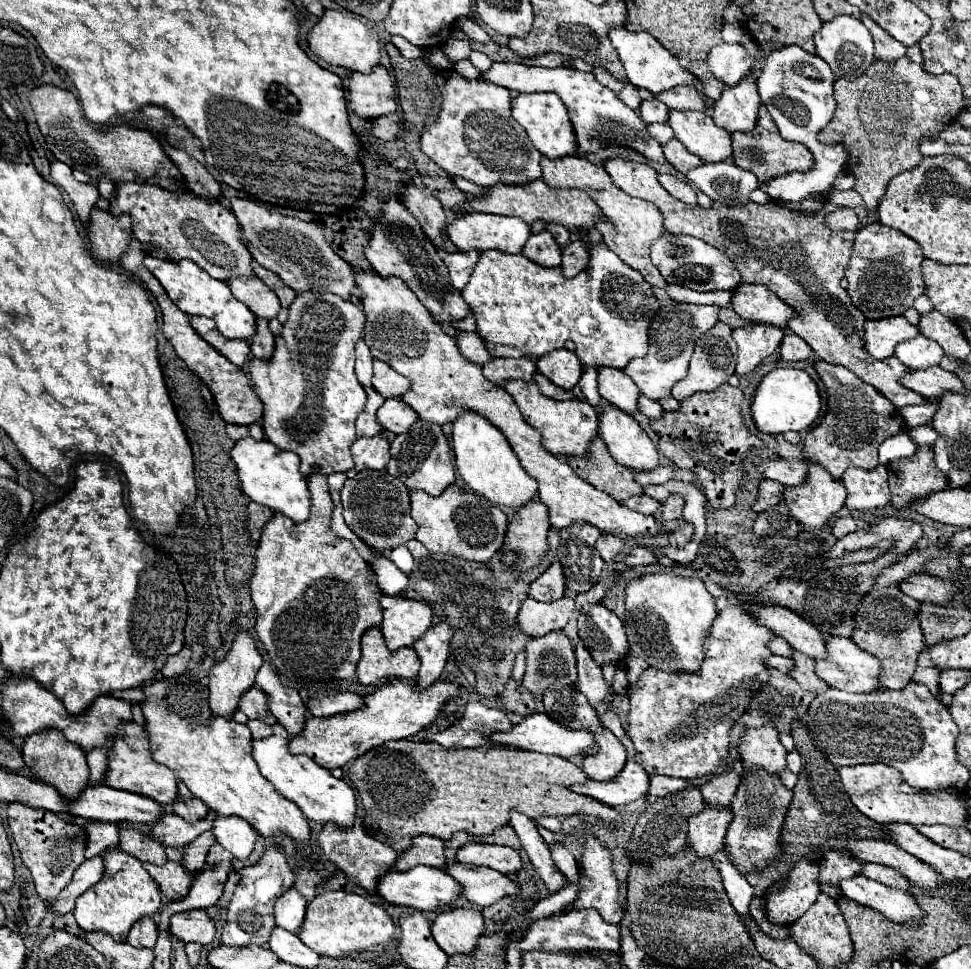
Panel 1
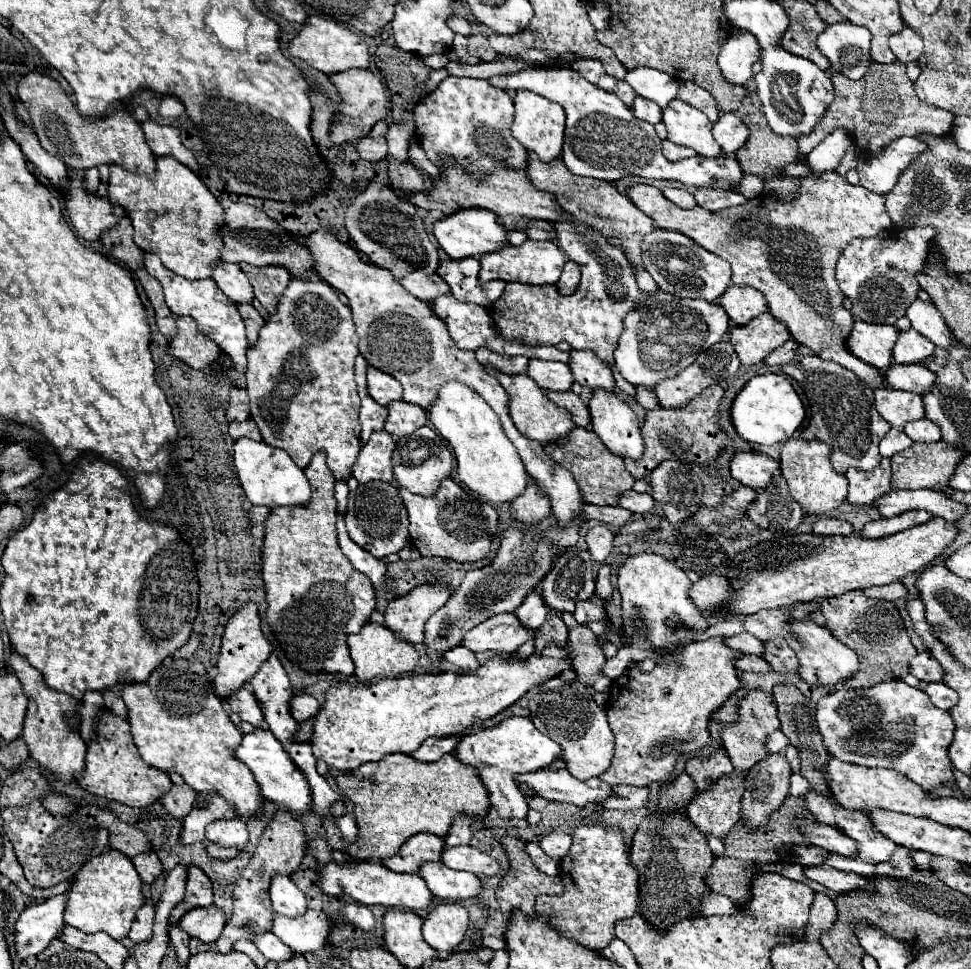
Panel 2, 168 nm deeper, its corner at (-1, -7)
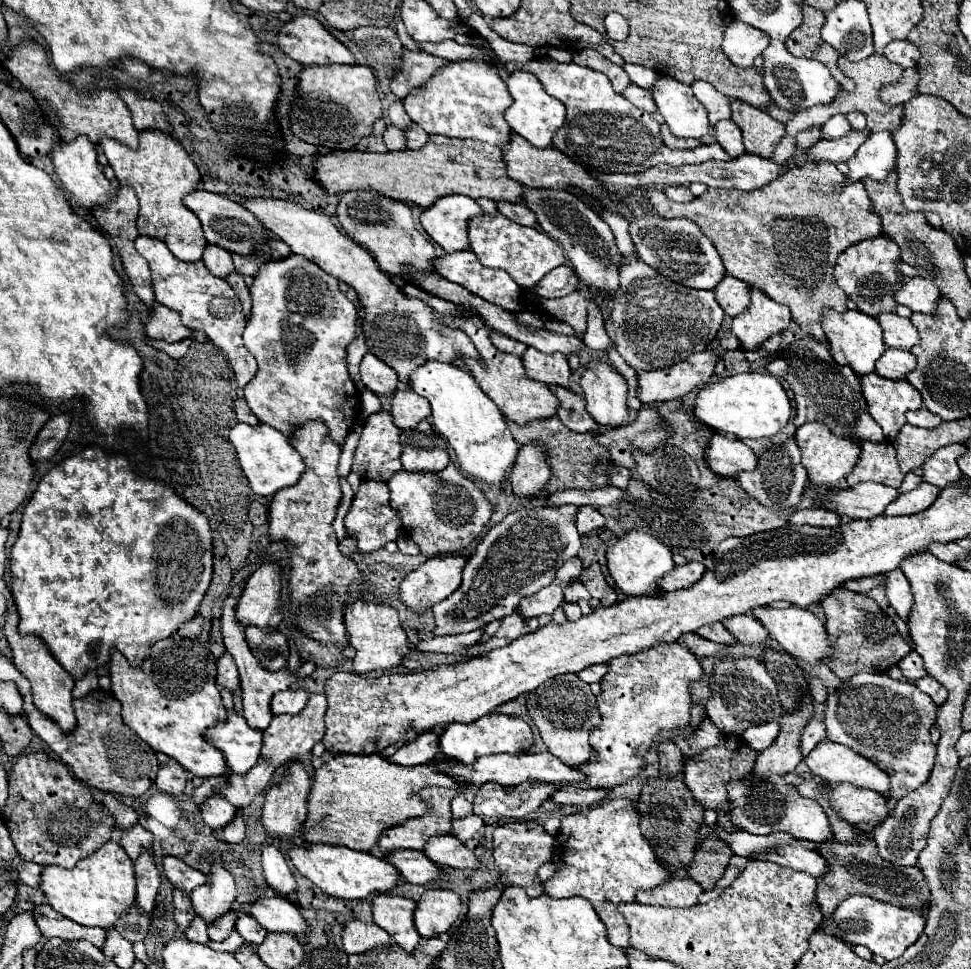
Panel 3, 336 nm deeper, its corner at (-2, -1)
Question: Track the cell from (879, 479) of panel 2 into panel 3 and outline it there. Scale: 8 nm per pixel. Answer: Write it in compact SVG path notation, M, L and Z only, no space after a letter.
M887 440L865 442L857 466L845 478L847 484L855 486L859 482L877 482L877 484L899 488L903 482L903 474L895 454L897 454L895 446Z

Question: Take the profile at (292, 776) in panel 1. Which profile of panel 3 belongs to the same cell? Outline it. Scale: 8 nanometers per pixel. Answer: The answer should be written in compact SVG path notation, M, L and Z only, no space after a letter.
M235 710L227 712L227 720L205 730L205 740L225 754L227 768L235 774L249 772L257 764L263 734L249 728L247 720Z

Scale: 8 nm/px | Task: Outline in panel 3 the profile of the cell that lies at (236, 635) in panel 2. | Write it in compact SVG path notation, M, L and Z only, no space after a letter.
M265 562L249 576L243 596L237 604L237 616L245 626L257 624L259 628L277 630L277 626L281 622L279 606L281 606L281 566L275 562Z

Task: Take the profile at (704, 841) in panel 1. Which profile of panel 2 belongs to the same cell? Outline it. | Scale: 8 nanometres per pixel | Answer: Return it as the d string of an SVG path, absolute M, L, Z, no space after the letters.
M734 770L732 776L720 778L714 788L698 792L688 804L686 816L702 834L712 834L718 840L724 840L730 828L740 820L742 794L744 772Z

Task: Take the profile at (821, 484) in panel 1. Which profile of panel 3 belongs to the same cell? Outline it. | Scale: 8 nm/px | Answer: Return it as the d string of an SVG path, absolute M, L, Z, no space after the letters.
M809 422L803 424L801 428L797 428L797 444L801 448L801 462L805 464L811 482L819 484L819 486L829 486L835 488L839 484L839 480L843 480L851 468L855 468L855 462L859 460L861 454L861 444L855 440L845 440L845 438L837 438L825 424L821 422Z

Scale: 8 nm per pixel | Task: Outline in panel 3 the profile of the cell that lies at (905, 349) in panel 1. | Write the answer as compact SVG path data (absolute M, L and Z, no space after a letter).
M891 312L891 314L879 314L877 322L883 330L883 340L887 346L911 350L919 342L919 332L915 330L909 318Z

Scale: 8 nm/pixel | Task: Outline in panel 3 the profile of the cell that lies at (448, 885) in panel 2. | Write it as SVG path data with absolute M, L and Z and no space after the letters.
M393 850L387 854L387 862L397 868L401 878L411 884L427 884L441 878L439 866L431 864L417 850Z

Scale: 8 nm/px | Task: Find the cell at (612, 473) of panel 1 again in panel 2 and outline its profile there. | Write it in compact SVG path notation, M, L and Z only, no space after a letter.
M576 428L570 432L570 438L566 442L556 442L554 446L546 446L546 450L556 464L560 464L562 468L572 472L572 476L578 482L578 488L584 494L584 500L590 504L618 506L620 496L626 490L632 490L632 486L634 486L634 478L626 470L624 460L614 458L614 454L610 454L610 450L606 450L606 446L602 446L600 438L592 430Z

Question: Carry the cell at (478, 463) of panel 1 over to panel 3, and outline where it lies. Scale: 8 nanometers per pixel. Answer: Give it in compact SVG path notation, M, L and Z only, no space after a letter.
M427 360L409 376L409 390L423 396L431 404L431 426L453 448L463 472L489 484L501 484L517 458L519 444L513 440L503 414L479 388L469 370L459 364Z

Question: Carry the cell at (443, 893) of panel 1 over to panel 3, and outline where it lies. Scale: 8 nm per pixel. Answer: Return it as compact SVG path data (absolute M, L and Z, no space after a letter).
M303 844L303 846L291 846L287 850L287 856L291 858L297 872L305 878L309 878L317 888L321 888L325 894L353 900L353 898L369 898L383 892L389 892L397 880L399 872L391 864L387 864L383 858L371 856L367 852L355 852L345 846L331 846L331 844Z

